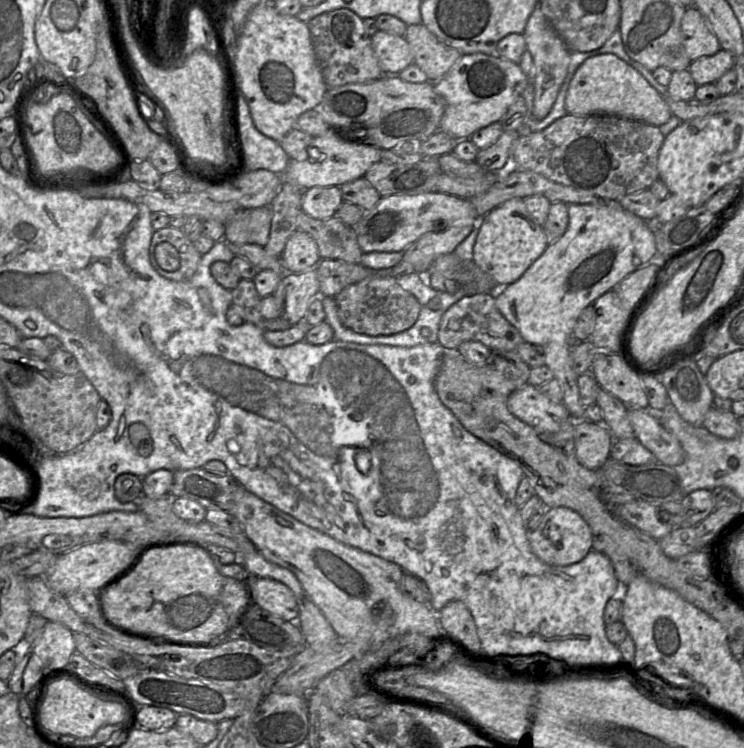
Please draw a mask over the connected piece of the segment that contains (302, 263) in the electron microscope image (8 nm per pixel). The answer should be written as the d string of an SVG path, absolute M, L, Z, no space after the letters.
M299 229L289 237L281 255L284 273L301 273L315 268L320 260L318 245L314 238Z

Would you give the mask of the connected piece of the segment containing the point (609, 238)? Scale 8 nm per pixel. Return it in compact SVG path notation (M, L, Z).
M616 199L601 200L593 204L569 204L568 216L568 226L564 234L548 245L518 280L505 286L495 298L495 304L506 320L517 328L524 342L543 349L545 365L552 370L554 378L561 386L563 404L574 419L586 420L586 407L581 403L577 384L578 375L572 368L570 338L573 336L573 329L584 308L614 289L630 273L647 265L654 257L656 243L653 225L658 223L646 222L624 209Z

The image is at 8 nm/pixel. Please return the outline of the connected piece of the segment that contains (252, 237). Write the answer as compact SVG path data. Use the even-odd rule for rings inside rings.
M270 206L239 210L225 224L225 240L229 244L268 243L273 212Z

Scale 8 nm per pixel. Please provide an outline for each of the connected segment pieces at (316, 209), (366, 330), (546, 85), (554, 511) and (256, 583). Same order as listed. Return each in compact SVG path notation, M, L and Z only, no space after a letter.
M315 186L303 190L302 211L315 219L329 219L336 216L343 202L340 187Z
M397 277L366 278L344 288L334 297L342 325L359 334L385 336L405 331L418 319L420 304L415 296L404 290Z
M538 5L531 13L523 32L527 50L533 58L535 89L533 116L536 119L544 118L551 110L560 87L567 75L571 51L567 49L562 39L550 26L548 20Z
M567 507L550 508L539 526L529 532L528 540L535 556L549 566L569 566L583 560L592 550L592 532L586 521Z
M250 576L248 594L262 609L289 622L297 622L299 608L293 591L277 580Z

